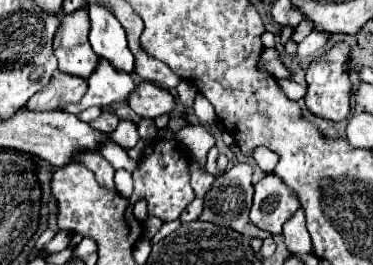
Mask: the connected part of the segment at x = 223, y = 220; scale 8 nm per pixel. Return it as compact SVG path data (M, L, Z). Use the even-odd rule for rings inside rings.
M235 164L233 168L225 170L219 178L215 178L211 190L205 194L205 208L201 212L201 216L197 220L203 222L211 222L217 226L225 226L225 228L233 228L239 234L247 236L247 238L269 238L271 234L259 230L251 220L249 220L249 208L251 208L251 200L253 200L253 182L251 182L251 166L249 164Z

